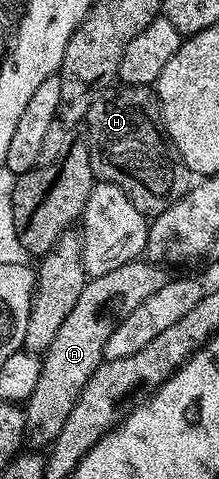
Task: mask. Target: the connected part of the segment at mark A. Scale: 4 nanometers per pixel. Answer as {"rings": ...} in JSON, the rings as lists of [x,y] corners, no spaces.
{"rings":[[[135,260],[121,265],[113,272],[96,278],[90,278],[76,305],[64,320],[63,326],[56,332],[52,344],[41,357],[40,378],[33,394],[25,403],[26,433],[24,444],[27,449],[40,450],[54,442],[64,428],[64,421],[75,407],[76,400],[92,374],[105,361],[105,352],[115,328],[159,289],[164,281],[159,267],[146,264],[144,260]]]}

